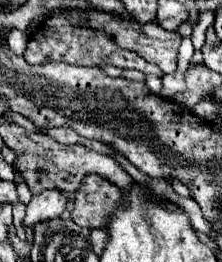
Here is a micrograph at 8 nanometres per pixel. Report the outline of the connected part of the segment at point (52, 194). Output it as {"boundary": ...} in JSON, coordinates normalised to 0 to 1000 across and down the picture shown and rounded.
{"boundary":[[[207,725],[180,748],[153,748],[144,771],[117,786],[117,824],[99,863],[153,870],[171,847],[243,840],[297,802],[297,748],[261,725]]]}

